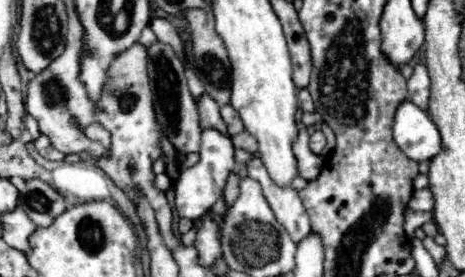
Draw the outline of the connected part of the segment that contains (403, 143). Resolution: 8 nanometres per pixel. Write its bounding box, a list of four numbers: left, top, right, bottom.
[393,99,441,161]

